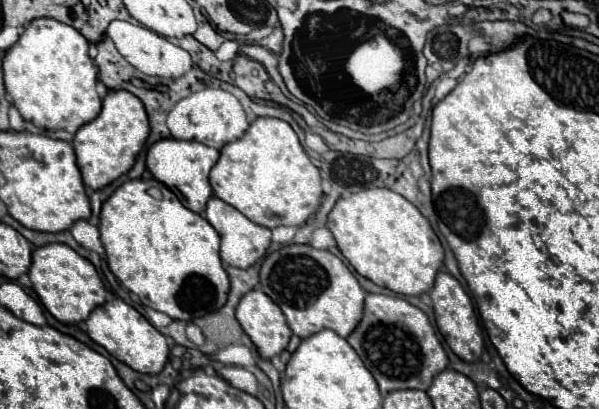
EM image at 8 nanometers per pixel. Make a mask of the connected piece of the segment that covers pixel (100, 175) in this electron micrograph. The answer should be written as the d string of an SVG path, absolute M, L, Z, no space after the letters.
M109 91L103 99L103 109L97 119L85 123L73 139L73 149L77 155L77 167L81 169L83 183L93 191L107 187L121 175L125 175L133 163L137 153L143 149L145 139L149 135L149 121L143 109L143 103L127 91Z

